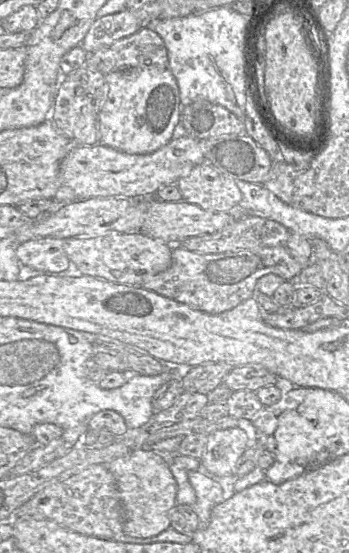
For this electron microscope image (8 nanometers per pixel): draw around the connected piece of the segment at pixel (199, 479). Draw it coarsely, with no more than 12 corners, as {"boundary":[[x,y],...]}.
{"boundary":[[187,471],[196,493],[198,530],[209,524],[212,509],[224,501],[216,481]]}

